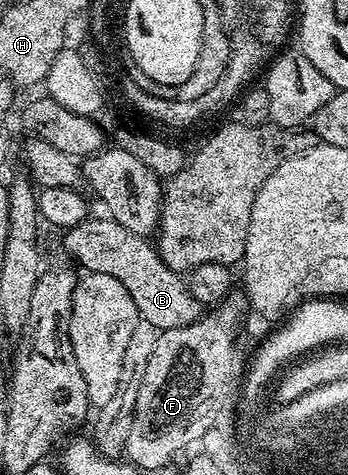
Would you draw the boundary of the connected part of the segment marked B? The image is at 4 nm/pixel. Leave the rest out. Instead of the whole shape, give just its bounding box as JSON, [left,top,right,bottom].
[63,218,205,332]

